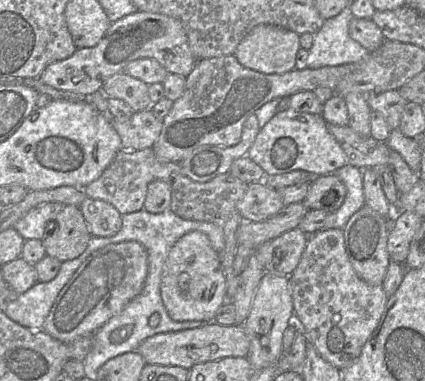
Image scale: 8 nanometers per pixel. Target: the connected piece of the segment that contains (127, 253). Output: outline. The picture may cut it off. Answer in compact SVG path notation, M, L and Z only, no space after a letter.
M139 242L112 243L96 250L62 288L42 331L65 344L82 336L93 335L141 293L147 274L148 254Z

